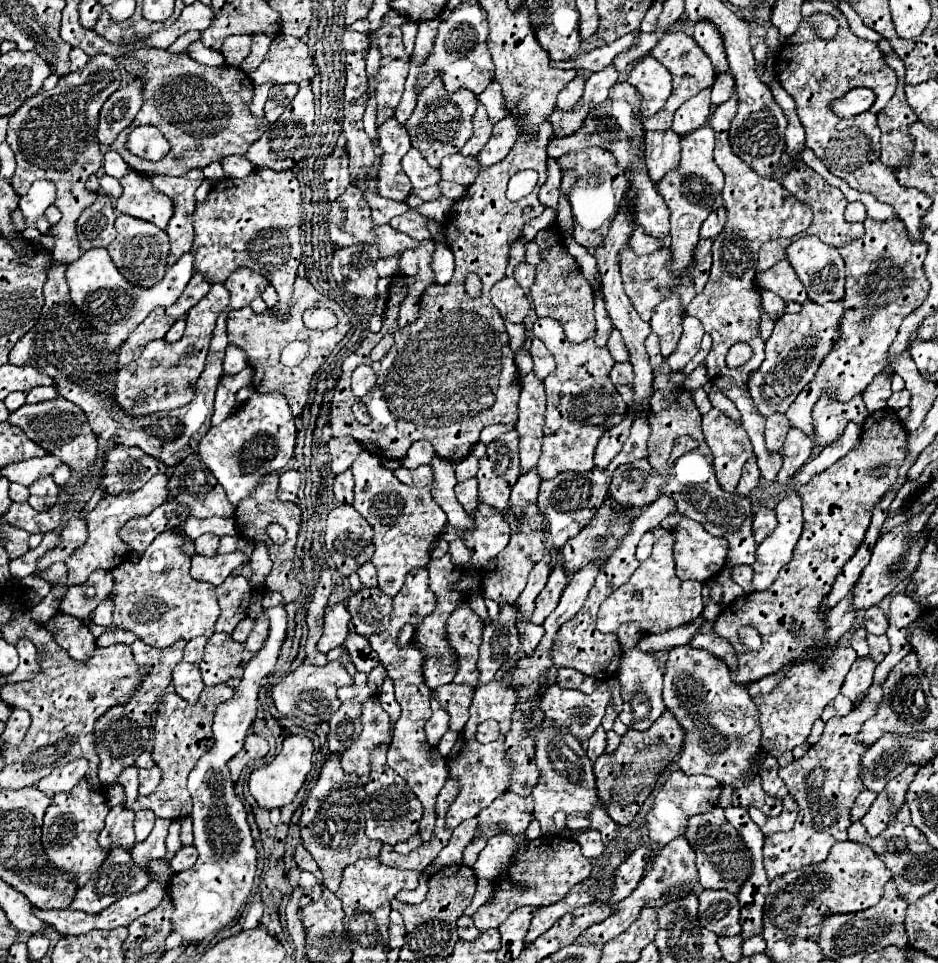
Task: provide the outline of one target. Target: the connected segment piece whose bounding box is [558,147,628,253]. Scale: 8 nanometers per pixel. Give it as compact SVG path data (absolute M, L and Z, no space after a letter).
M588 147L582 151L570 151L558 159L560 167L574 169L578 173L578 181L568 191L568 201L572 205L574 215L574 229L576 229L576 243L584 245L590 253L600 245L600 239L608 233L608 223L616 217L620 209L620 201L626 193L626 179L620 175L620 169L616 167L616 161L610 159L610 153L600 147Z

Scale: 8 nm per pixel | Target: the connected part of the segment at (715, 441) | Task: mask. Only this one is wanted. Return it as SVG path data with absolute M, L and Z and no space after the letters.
M718 409L702 415L706 445L714 455L714 471L724 491L734 493L746 461L752 457L752 443L742 423L730 419Z

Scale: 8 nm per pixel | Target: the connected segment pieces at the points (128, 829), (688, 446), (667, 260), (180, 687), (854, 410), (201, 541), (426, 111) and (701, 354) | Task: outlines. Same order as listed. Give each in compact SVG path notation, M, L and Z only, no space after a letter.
M124 805L112 807L108 817L106 817L106 827L100 831L98 843L106 849L110 849L112 843L118 843L126 851L130 851L136 843L132 821L134 821L134 813L128 811Z
M682 437L682 439L678 439L678 441L674 443L674 449L672 449L672 455L670 455L668 465L672 467L672 463L676 463L678 457L682 457L682 455L688 453L688 451L692 451L694 447L696 447L696 441L694 441L694 439L690 439L690 437Z
M630 243L624 245L624 249L620 251L620 273L622 273L622 283L624 283L624 291L630 297L634 309L638 311L638 315L648 321L654 313L654 309L662 303L664 297L668 295L678 295L680 299L680 311L686 311L688 303L694 299L696 291L694 291L694 283L692 283L692 271L694 271L694 263L690 263L684 273L676 275L670 269L672 263L672 251L668 247L660 247L658 251L650 253L650 255L636 255L634 249L630 247Z
M180 663L174 667L172 683L176 687L176 693L188 703L196 703L200 691L204 689L204 681L198 665L188 665L188 663Z
M828 393L818 399L820 403L814 405L814 441L818 447L828 447L834 443L846 429L850 421L862 425L868 417L862 397L854 397L848 403L840 403L832 399Z
M206 533L206 535L198 537L194 543L196 543L196 551L198 551L198 553L210 557L210 555L214 555L214 551L216 551L216 547L218 547L218 537L216 537L214 533Z
M436 75L430 85L426 85L416 101L416 107L408 121L404 123L404 129L408 131L412 145L422 151L424 159L432 167L440 167L442 157L456 153L464 147L464 143L472 137L472 115L478 107L478 99L468 89L458 89L454 93L444 89L442 77Z
M704 337L702 339L702 347L700 347L700 351L698 351L698 355L682 369L682 373L692 373L704 359L706 359L706 355L708 355L708 351L710 351L710 337Z

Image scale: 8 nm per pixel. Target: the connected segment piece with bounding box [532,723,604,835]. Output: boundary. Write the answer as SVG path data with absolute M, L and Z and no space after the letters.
M544 723L544 727L546 729L540 731L538 743L536 743L536 763L538 763L538 769L542 775L540 775L538 785L532 791L532 797L536 803L534 817L540 821L542 835L554 835L556 829L552 823L552 815L556 811L590 813L596 807L604 809L604 803L598 799L592 761L588 759L582 745L576 739L572 739L572 735L564 735L564 731L548 729L548 723Z

